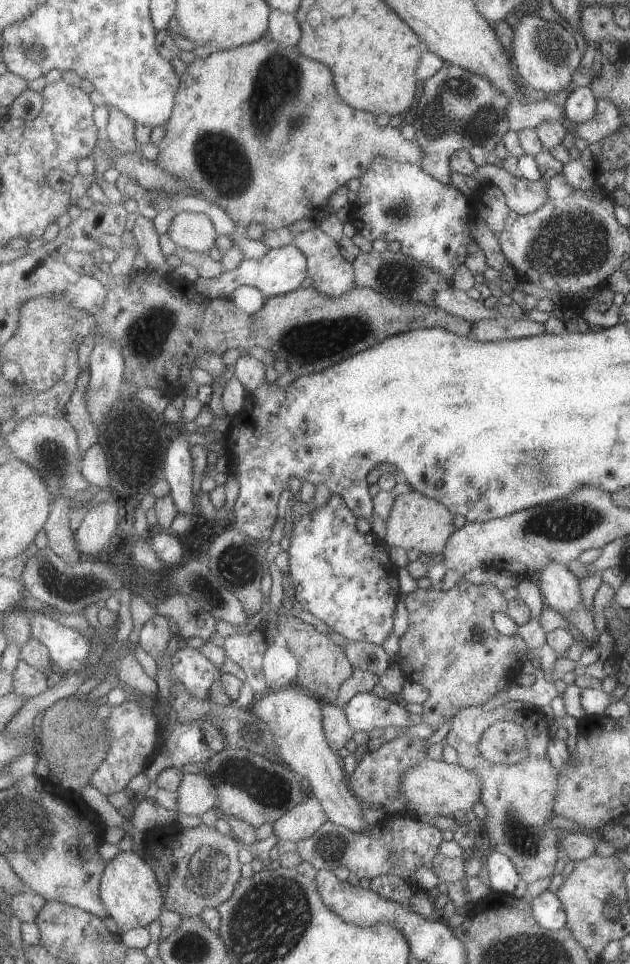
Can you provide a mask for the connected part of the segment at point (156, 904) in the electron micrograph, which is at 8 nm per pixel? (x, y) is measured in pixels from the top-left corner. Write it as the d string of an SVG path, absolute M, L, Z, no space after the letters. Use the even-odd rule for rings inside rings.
M132 850L121 851L108 861L101 880L101 900L105 902L107 914L119 928L120 934L133 928L148 927L153 920L161 918L166 906L166 894L161 890L156 871L145 856Z

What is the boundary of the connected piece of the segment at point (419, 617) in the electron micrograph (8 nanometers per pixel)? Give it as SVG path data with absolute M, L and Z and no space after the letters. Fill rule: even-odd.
M463 577L447 591L438 589L417 589L405 597L409 612L409 627L399 638L399 652L396 656L405 677L418 682L429 690L430 697L423 704L422 722L437 730L443 723L451 722L453 716L467 706L482 705L497 692L514 684L514 680L523 672L525 662L532 656L531 649L521 636L515 633L504 636L495 628L493 614L503 612L518 626L532 620L532 610L521 598L508 600L501 590L491 584L477 584Z

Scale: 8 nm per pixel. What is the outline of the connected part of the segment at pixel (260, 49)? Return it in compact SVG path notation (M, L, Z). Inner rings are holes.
M270 33L265 34L263 38L259 38L253 44L216 51L205 58L197 58L188 64L187 72L181 74L181 86L177 90L173 116L165 127L164 138L158 145L161 148L161 156L155 160L157 166L167 170L169 174L175 174L177 178L185 180L189 186L193 186L198 192L193 196L209 200L209 202L221 206L223 210L227 210L232 221L238 227L245 229L248 224L258 222L265 227L266 231L288 227L301 219L313 220L318 224L323 218L328 218L327 202L329 202L331 195L337 192L341 186L345 186L351 178L359 179L365 172L371 170L373 162L377 162L377 158L389 158L393 162L420 164L425 156L421 144L406 139L402 129L389 125L381 127L377 124L376 114L349 106L349 103L345 102L344 98L341 98L337 92L333 72L329 70L329 66L305 56L298 46L281 46L281 42L277 42Z

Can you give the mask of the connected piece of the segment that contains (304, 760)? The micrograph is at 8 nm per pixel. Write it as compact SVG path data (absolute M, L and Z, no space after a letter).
M293 684L283 690L271 691L262 699L256 698L255 706L251 710L271 726L271 732L279 746L279 750L275 750L279 760L309 780L309 793L315 795L323 804L328 820L357 830L361 834L372 825L363 818L363 809L366 806L348 784L342 758L329 744L322 713L323 703L310 691Z

